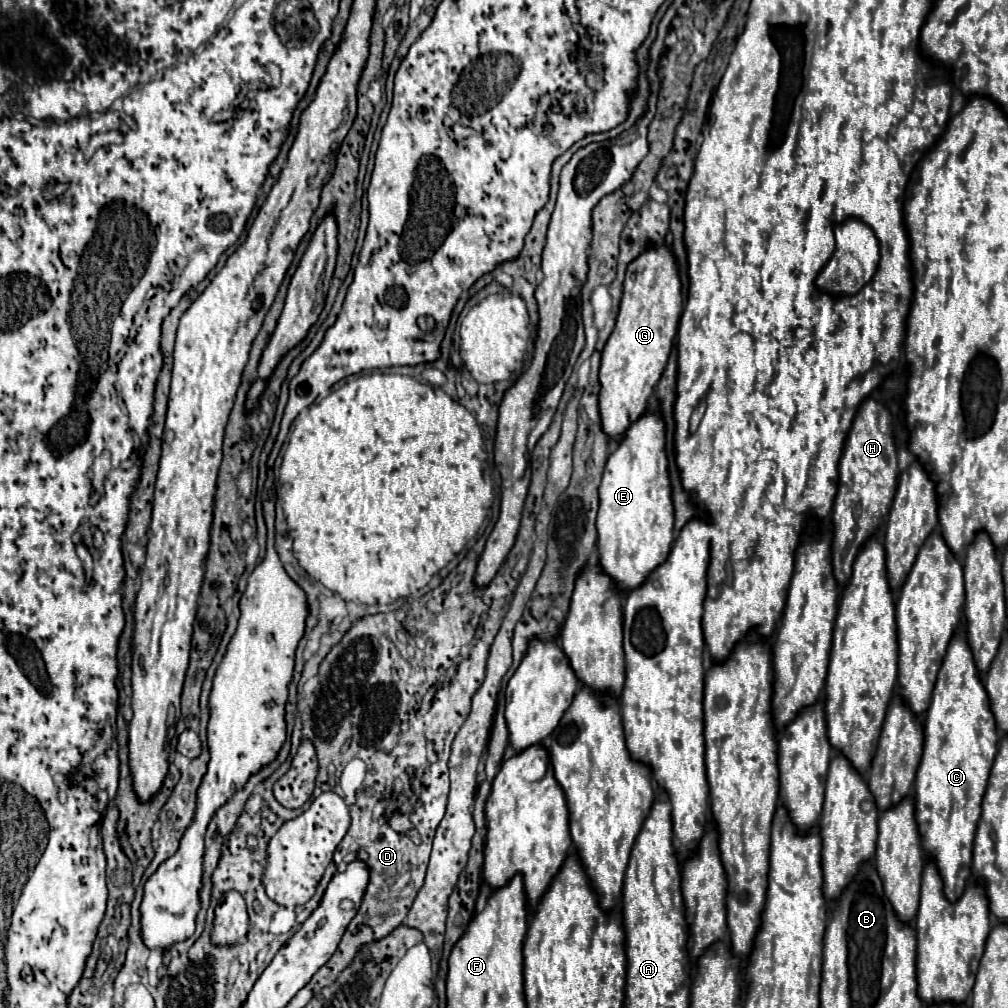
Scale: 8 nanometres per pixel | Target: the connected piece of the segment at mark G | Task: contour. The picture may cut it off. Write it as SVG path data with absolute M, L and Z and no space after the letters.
M665 246L647 248L633 260L627 266L623 288L617 324L603 348L599 368L601 426L613 442L621 442L627 428L645 414L671 354L683 310L677 264Z

